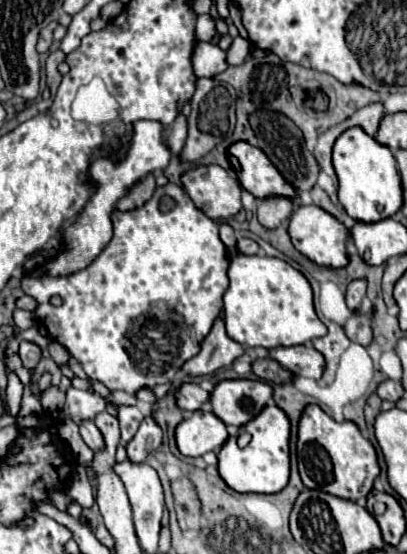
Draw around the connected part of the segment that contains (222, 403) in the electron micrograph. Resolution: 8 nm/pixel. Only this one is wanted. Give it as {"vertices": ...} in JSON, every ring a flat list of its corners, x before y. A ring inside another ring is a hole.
{"vertices":[[223,380,211,392,211,408,229,426,245,426,273,400,273,388,261,380]]}

